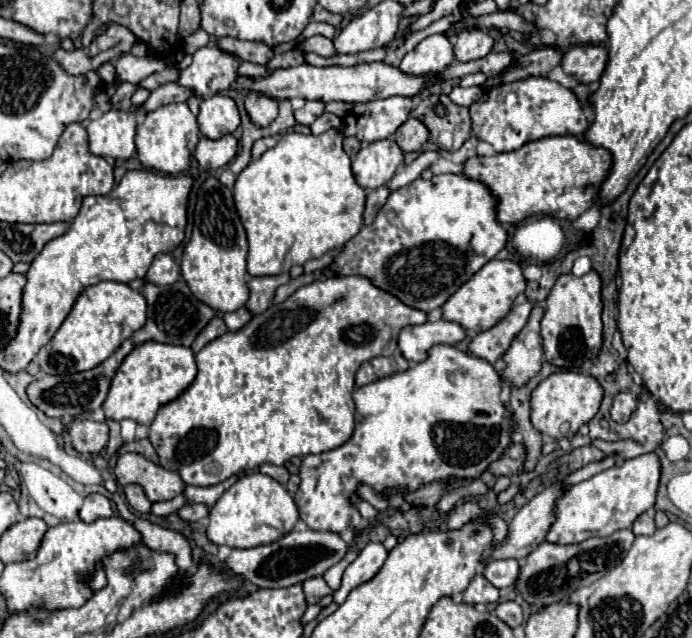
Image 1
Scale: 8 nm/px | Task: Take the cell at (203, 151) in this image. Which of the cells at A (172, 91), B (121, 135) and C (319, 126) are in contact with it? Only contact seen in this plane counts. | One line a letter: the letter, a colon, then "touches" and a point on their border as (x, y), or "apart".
A: apart
B: apart
C: apart

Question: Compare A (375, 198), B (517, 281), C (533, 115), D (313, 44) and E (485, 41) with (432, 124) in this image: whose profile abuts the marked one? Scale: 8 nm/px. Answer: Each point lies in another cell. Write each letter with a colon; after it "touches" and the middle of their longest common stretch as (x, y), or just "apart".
A: apart
B: apart
C: touches (470, 120)
D: apart
E: apart

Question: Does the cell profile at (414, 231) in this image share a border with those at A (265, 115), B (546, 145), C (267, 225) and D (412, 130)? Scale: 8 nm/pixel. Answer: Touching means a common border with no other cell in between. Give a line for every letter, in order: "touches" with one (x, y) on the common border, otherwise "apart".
A: apart
B: touches (491, 193)
C: touches (351, 238)
D: apart

